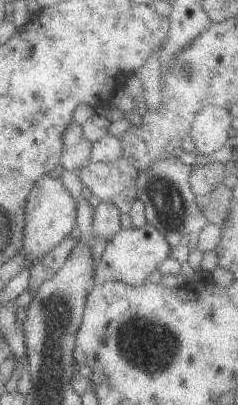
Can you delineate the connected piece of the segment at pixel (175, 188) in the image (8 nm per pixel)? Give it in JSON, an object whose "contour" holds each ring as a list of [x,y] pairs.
{"contour":[[[181,159],[174,160],[154,160],[146,169],[137,172],[135,186],[137,189],[137,199],[143,203],[143,214],[146,221],[152,224],[164,237],[170,246],[168,258],[184,262],[188,253],[196,249],[197,239],[200,230],[206,225],[203,213],[198,211],[195,204],[195,195],[189,188],[188,176],[191,166],[183,164]]]}

